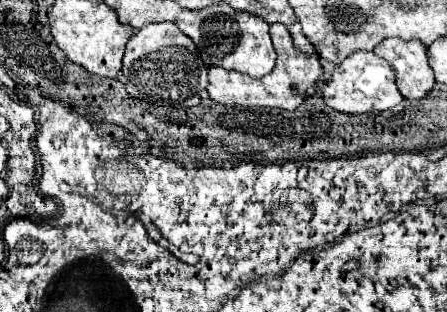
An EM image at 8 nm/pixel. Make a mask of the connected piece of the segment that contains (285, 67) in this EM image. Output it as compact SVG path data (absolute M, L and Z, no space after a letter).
M275 23L271 25L271 39L277 51L277 65L275 69L261 77L261 79L253 79L235 71L227 71L223 67L211 67L207 73L207 93L213 101L221 103L221 105L243 105L243 107L277 107L277 109L287 109L293 111L297 105L303 103L303 99L307 97L307 91L319 83L319 79L323 77L323 69L319 63L319 55L317 53L303 53L293 45L293 37L291 33L281 25Z

